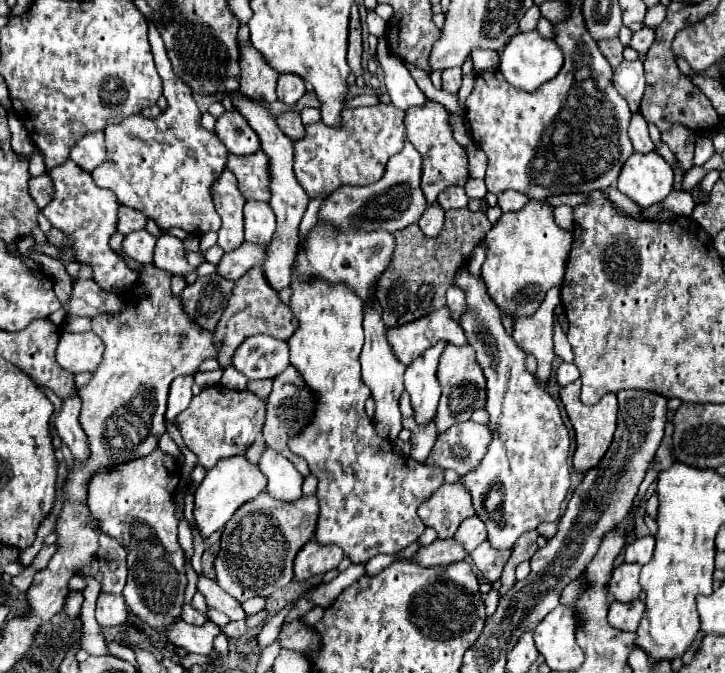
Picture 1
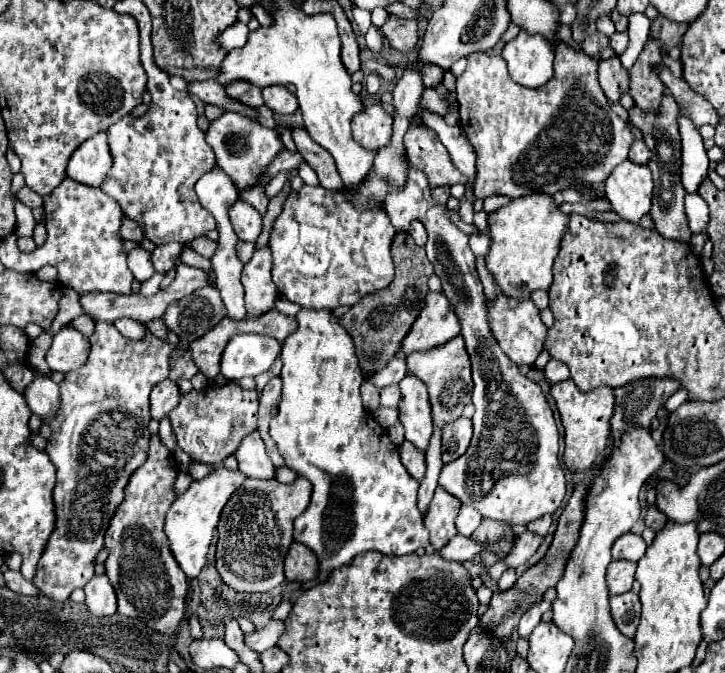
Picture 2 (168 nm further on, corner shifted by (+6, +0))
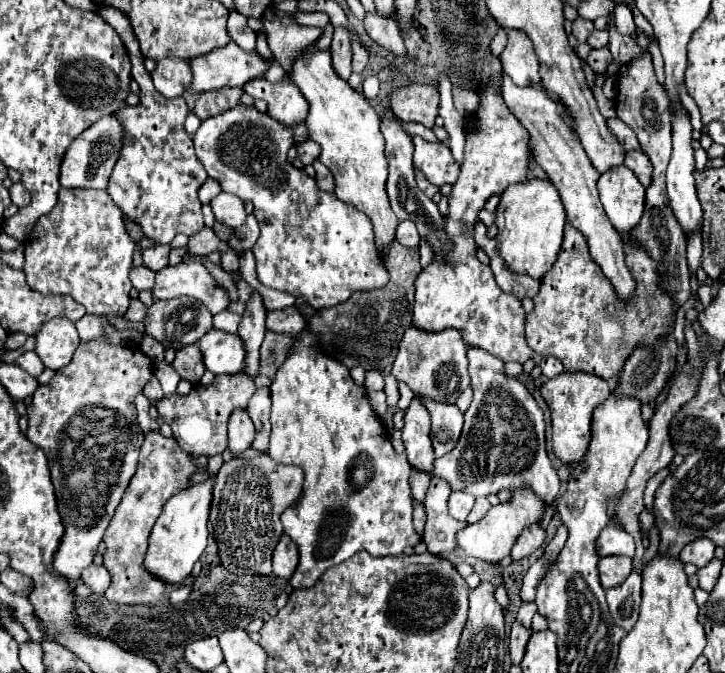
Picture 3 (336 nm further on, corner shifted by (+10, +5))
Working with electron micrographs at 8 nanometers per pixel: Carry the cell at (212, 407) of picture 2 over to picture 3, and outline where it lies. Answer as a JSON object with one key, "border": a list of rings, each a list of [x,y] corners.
{"border":[[[245,373],[235,375],[221,375],[215,377],[211,385],[195,385],[189,395],[179,397],[171,395],[157,403],[159,415],[165,423],[173,429],[173,437],[177,439],[179,447],[193,457],[217,455],[223,453],[227,447],[227,419],[235,409],[245,409],[251,395],[255,393],[255,383]]]}

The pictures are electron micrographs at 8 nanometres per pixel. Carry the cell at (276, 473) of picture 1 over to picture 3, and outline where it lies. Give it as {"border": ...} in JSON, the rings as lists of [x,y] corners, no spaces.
{"border":[[[235,409],[229,417],[229,449],[233,457],[251,447],[255,437],[255,427],[245,409]]]}

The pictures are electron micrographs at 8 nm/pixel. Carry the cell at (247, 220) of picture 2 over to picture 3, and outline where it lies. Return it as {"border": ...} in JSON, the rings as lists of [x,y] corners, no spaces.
{"border":[[[219,193],[217,197],[213,197],[213,201],[209,203],[211,209],[213,209],[213,215],[215,215],[215,221],[235,229],[239,225],[245,223],[245,203],[239,199],[239,197],[233,197],[229,193]]]}

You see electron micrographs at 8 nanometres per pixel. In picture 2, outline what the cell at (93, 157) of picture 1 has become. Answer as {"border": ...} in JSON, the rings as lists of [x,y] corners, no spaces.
{"border":[[[105,132],[95,134],[93,138],[85,140],[69,158],[67,176],[87,184],[87,186],[101,186],[111,168],[111,154],[107,146]]]}

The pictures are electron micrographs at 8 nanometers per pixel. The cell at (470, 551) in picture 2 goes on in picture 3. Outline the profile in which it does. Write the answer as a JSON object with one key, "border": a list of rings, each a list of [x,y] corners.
{"border":[[[515,489],[509,503],[499,503],[499,505],[491,507],[489,513],[481,521],[467,525],[457,535],[459,549],[463,549],[467,555],[471,555],[475,559],[481,559],[487,563],[499,563],[503,557],[507,557],[511,553],[511,547],[517,541],[517,537],[521,535],[521,531],[541,519],[545,507],[547,505],[531,489]]]}

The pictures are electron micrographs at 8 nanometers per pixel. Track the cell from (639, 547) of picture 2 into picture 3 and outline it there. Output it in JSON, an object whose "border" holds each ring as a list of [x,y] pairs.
{"border":[[[609,523],[597,537],[597,555],[599,557],[607,557],[607,555],[633,557],[635,555],[633,535],[619,529],[615,523]]]}

